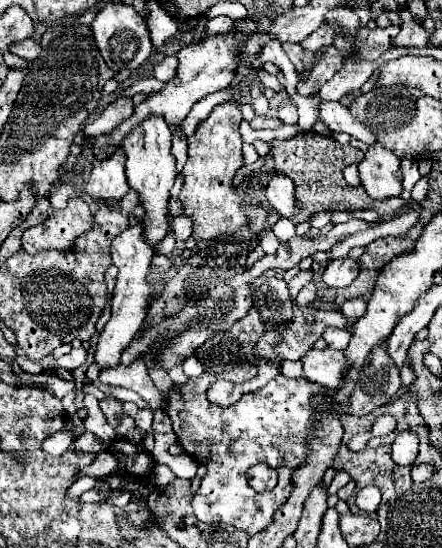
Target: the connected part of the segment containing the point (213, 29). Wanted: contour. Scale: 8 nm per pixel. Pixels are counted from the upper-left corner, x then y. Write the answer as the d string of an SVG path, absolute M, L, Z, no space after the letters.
M226 16L215 17L207 21L207 31L203 35L213 35L213 33L225 33L233 29L234 22Z

